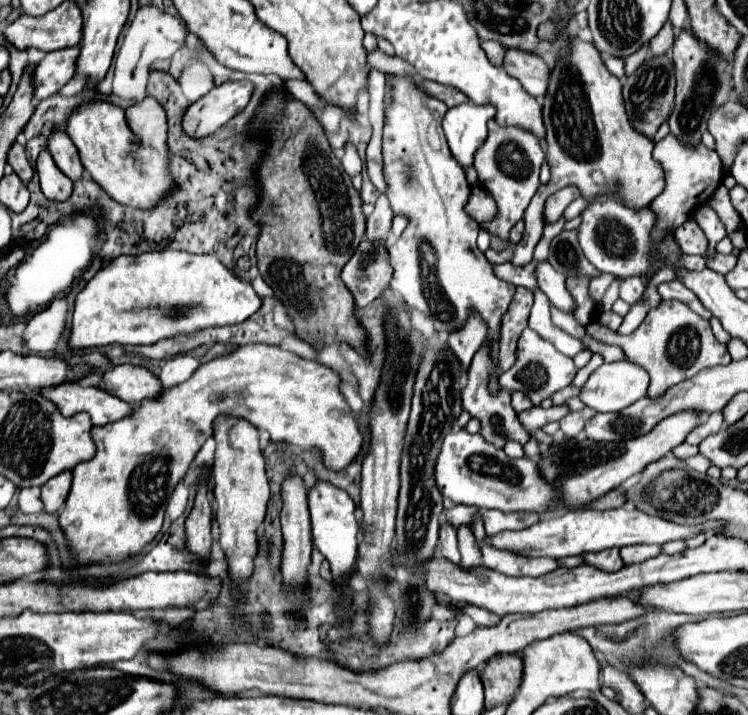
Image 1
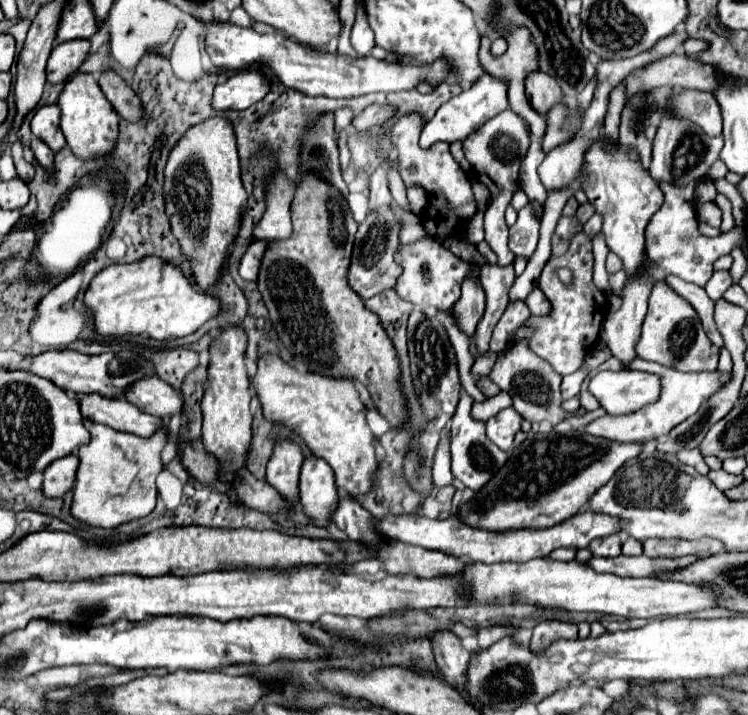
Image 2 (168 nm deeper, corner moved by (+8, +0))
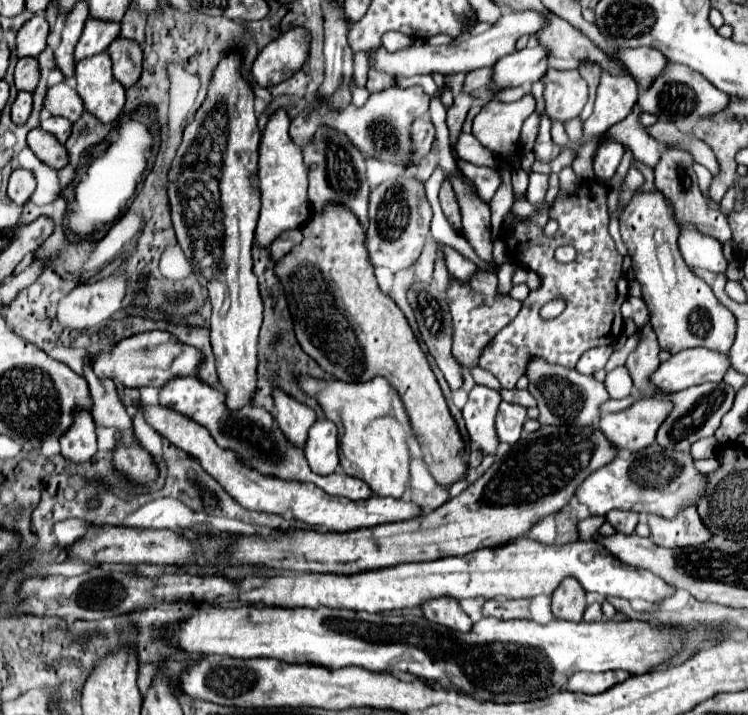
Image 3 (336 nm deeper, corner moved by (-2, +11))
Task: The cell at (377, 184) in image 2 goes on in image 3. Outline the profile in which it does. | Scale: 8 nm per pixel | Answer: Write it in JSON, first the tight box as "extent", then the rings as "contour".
{"extent":[412,119,434,157],"contour":[[[416,119],[416,123],[412,125],[412,141],[414,141],[414,149],[416,149],[416,157],[424,157],[434,141],[434,125],[430,119]]]}

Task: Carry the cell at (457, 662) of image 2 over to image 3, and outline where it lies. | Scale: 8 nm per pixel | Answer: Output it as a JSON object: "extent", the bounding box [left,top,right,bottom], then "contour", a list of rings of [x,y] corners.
{"extent":[420,597,472,633],"contour":[[[454,597],[428,599],[420,605],[420,609],[428,621],[434,621],[438,625],[458,629],[462,633],[468,633],[468,629],[472,627],[472,619],[462,611],[460,603]]]}

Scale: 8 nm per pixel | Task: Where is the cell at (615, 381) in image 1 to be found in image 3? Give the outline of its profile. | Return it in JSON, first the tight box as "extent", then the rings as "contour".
{"extent":[652,347,732,393],"contour":[[[704,347],[686,349],[666,363],[652,375],[652,381],[670,393],[682,391],[686,387],[706,383],[706,381],[722,381],[724,373],[732,367],[726,353],[710,351]]]}

